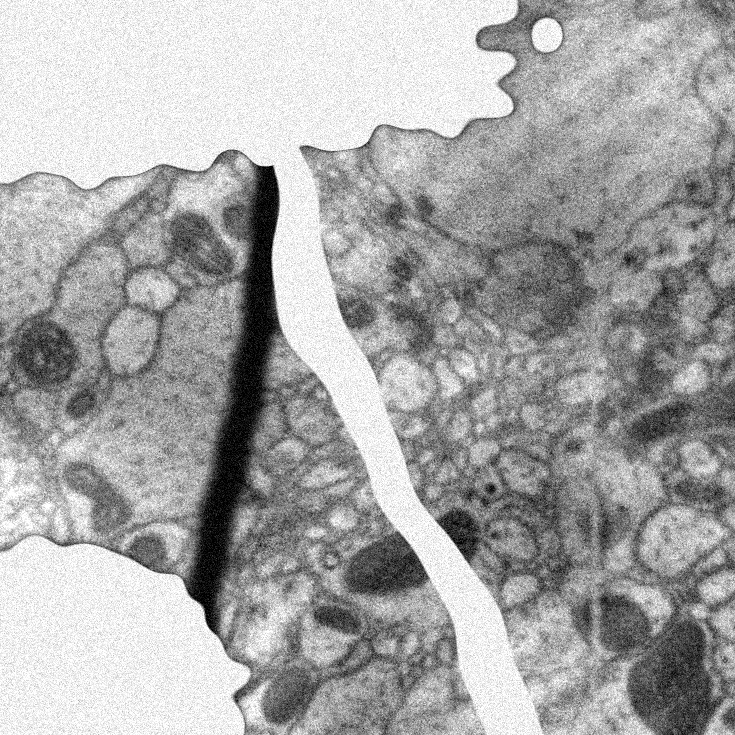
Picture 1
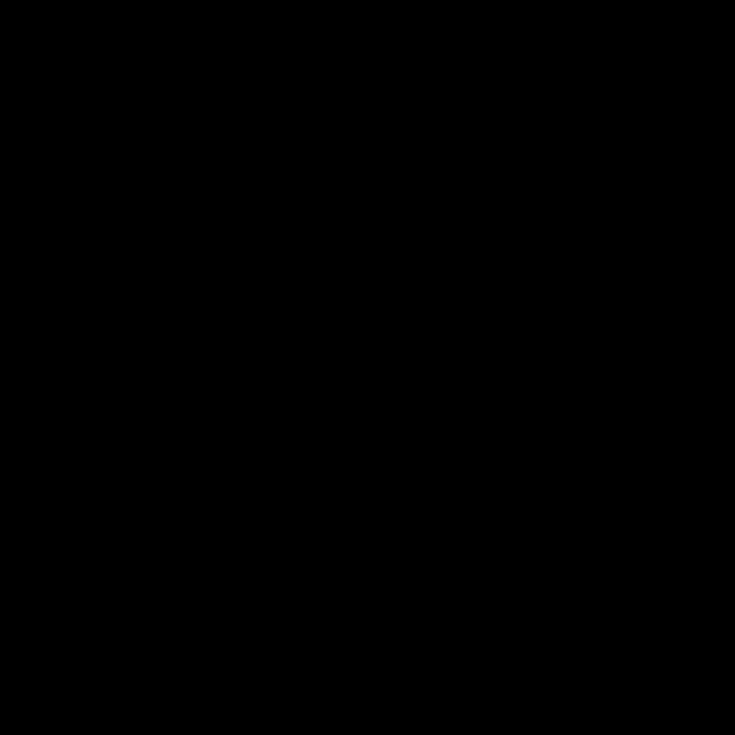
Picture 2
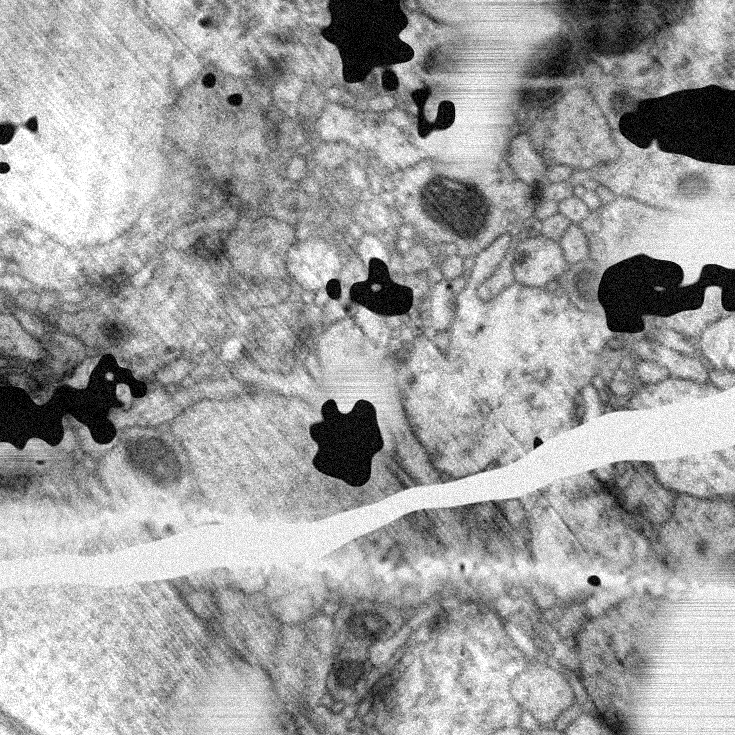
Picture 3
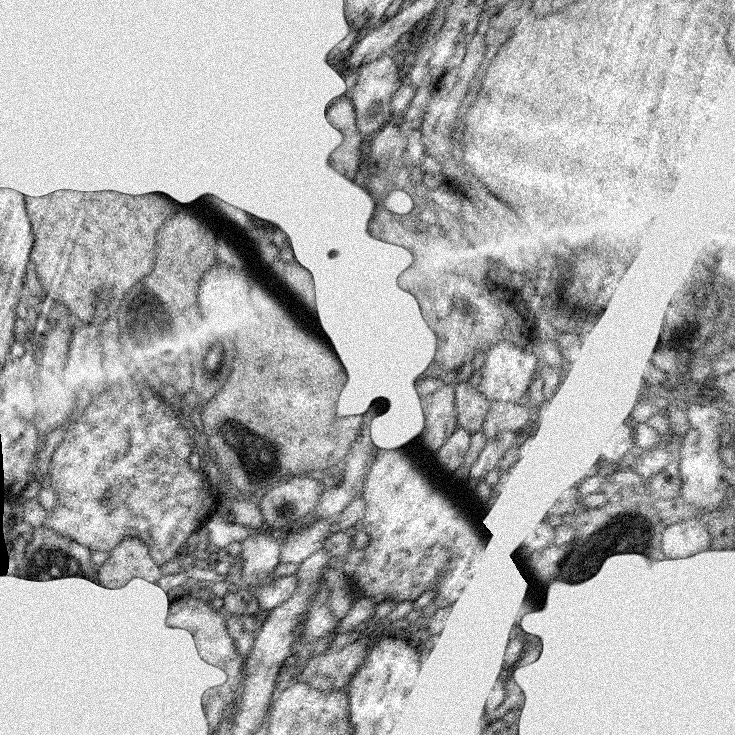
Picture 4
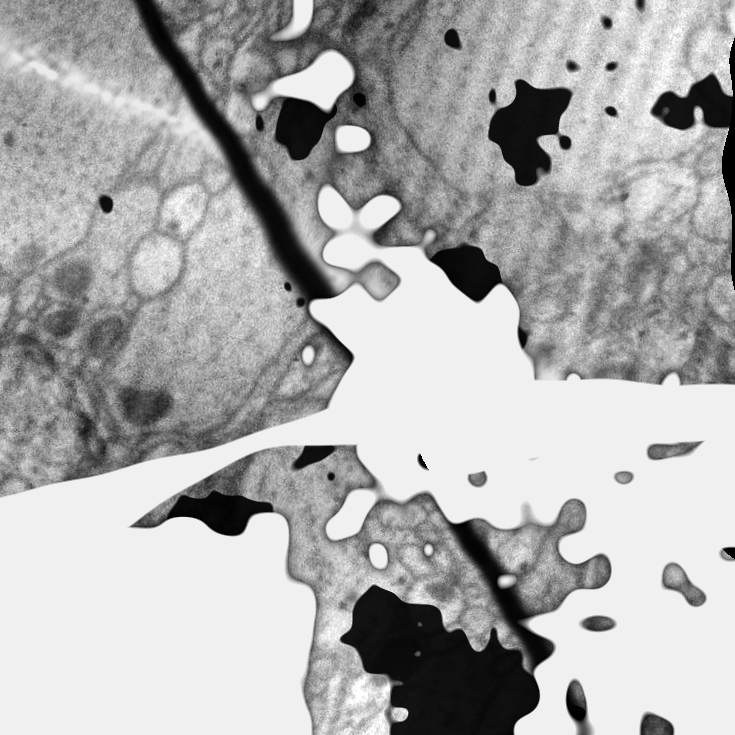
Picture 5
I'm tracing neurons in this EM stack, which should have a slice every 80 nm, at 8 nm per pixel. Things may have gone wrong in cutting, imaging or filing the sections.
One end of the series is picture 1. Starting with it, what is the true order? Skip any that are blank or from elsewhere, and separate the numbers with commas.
1, 4, 5, 3

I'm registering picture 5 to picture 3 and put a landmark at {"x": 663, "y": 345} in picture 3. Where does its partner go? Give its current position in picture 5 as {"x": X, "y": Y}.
{"x": 335, "y": 730}

